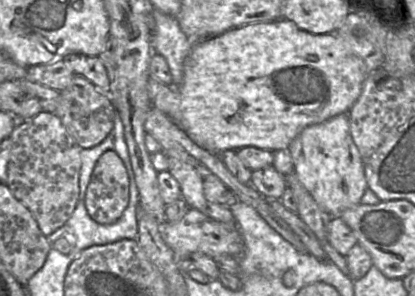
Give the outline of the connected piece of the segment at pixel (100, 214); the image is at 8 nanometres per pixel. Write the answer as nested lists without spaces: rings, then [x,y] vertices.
[[[107,150],[98,159],[86,190],[85,205],[97,223],[116,223],[130,199],[130,180],[126,166],[115,150]]]

